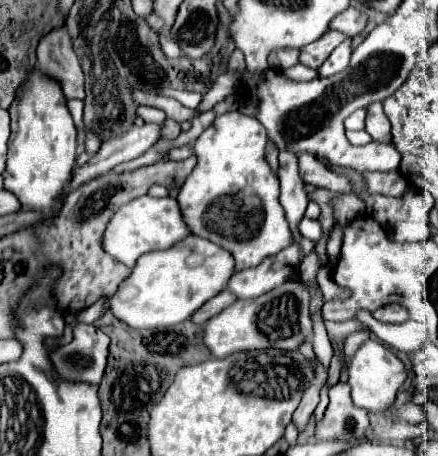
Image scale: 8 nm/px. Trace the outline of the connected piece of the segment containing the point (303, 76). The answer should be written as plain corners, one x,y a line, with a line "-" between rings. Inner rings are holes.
295,64
295,66
287,68
287,70
283,70
283,74
285,74
285,78
295,80
295,82
309,82
309,80
317,78
317,72
311,70
311,68
305,68
303,64

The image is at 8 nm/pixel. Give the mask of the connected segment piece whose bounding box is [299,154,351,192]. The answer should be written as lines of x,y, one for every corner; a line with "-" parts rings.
301,154
299,156
299,174
307,184
335,190
335,192
351,192
349,182
343,176
327,170
323,160
319,160
317,156

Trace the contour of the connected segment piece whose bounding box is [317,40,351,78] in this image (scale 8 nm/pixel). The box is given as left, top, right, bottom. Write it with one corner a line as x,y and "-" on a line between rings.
345,40
343,44
339,44
335,48
335,52
323,62
321,68
317,68
319,72
319,78
327,78
331,74
337,74
337,72
343,72
347,66
349,66
349,58
351,58
351,48
349,48
351,40

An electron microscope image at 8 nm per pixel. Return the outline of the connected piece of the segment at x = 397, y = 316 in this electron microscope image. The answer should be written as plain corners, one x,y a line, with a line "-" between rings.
387,304
387,306
381,306
373,312
373,316
381,322
403,322
409,318
407,310
401,306
401,304

